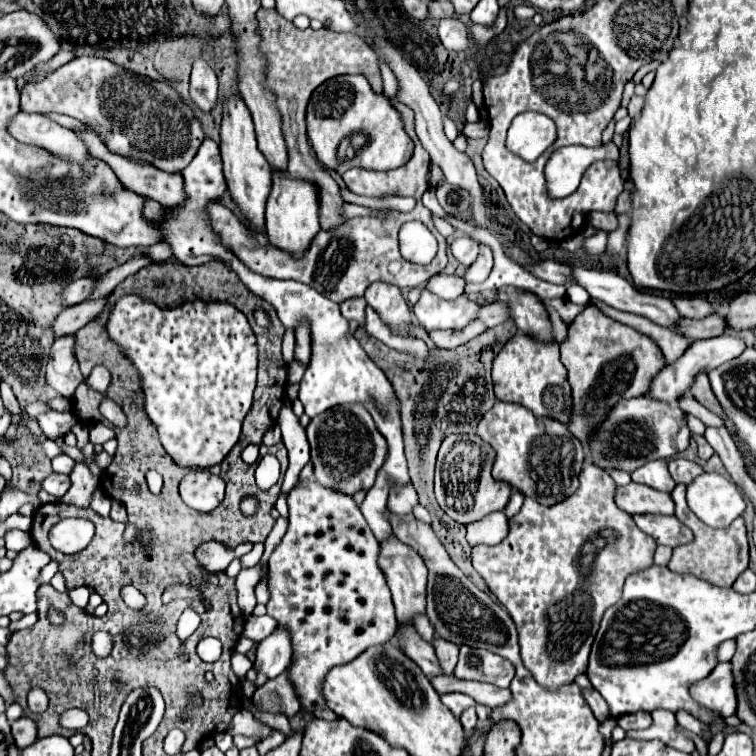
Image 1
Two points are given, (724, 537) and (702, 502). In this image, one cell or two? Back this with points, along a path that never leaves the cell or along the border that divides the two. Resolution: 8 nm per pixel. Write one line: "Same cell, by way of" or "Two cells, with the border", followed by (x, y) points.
Two cells, with the border (687, 490), (688, 506), (692, 510), (693, 515), (696, 515), (697, 519), (701, 520), (701, 523), (707, 524), (712, 528), (725, 528), (737, 520)

